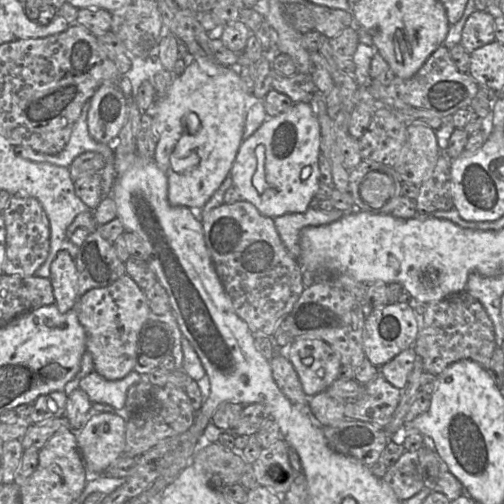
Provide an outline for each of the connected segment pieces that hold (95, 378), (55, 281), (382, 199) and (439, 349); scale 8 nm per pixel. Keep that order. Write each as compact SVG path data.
M135 370L119 380L107 380L93 371L79 381L79 387L86 392L92 404L106 404L124 413L128 389L143 379Z
M65 249L52 262L50 281L58 310L66 313L74 309L78 300L78 275L75 260Z
M379 171L369 172L360 185L360 197L373 210L382 208L389 202L395 191L393 179Z
M467 290L426 304L414 345L424 372L439 376L448 366L460 360L476 362L489 372L495 349L493 323L483 305Z

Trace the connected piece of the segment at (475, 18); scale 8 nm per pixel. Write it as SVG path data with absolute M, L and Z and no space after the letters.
M475 10L469 16L464 25L460 42L469 54L496 40L494 21L494 15L488 10Z

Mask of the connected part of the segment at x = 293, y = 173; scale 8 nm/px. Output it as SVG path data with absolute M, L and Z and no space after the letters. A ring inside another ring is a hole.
M296 103L286 112L268 117L239 147L230 171L232 184L241 200L253 204L264 216L275 219L290 213L304 213L319 186L321 133L311 104Z

